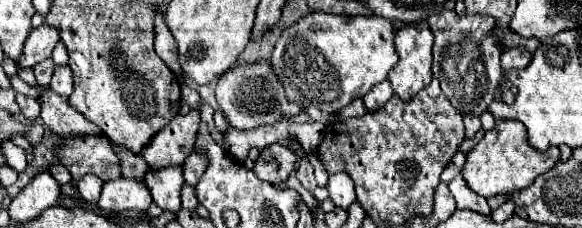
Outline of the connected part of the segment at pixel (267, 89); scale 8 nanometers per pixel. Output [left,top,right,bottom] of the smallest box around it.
[216,62,300,130]

